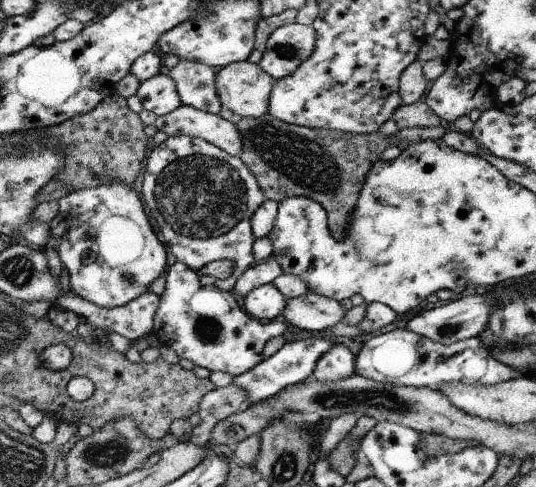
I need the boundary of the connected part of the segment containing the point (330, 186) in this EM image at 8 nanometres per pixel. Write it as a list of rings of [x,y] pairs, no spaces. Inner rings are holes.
[[[269,114],[261,115],[261,117],[241,117],[233,125],[239,131],[241,145],[243,145],[238,158],[255,176],[257,185],[266,199],[272,199],[278,202],[287,197],[300,196],[305,193],[305,197],[321,205],[324,212],[324,229],[331,234],[333,239],[337,239],[337,241],[341,241],[341,238],[345,235],[345,229],[349,225],[347,219],[351,217],[351,211],[353,211],[355,201],[357,201],[358,191],[363,183],[363,179],[367,171],[371,168],[371,165],[379,159],[381,152],[385,151],[389,145],[396,146],[399,141],[408,141],[408,143],[413,141],[435,141],[443,137],[445,133],[445,129],[439,124],[435,125],[435,127],[400,129],[391,135],[385,135],[379,132],[353,135],[288,124],[273,119]]]

